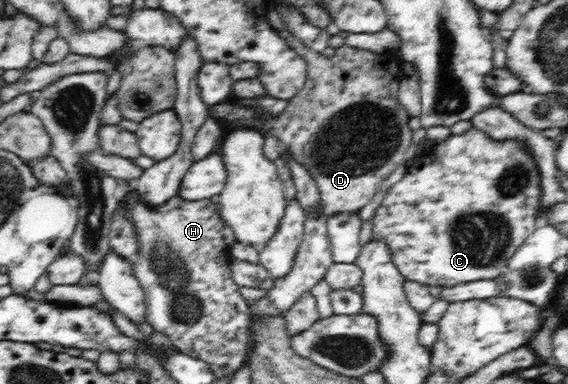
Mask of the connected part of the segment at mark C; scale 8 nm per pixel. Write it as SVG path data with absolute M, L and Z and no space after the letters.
M474 127L461 135L451 134L439 144L424 144L424 149L417 153L420 162L410 167L403 178L393 184L384 196L380 206L376 209L372 225L372 238L383 239L390 255L392 263L399 269L402 276L408 281L417 281L422 285L448 287L466 283L470 281L480 281L480 279L498 279L500 276L510 271L507 267L509 257L534 233L536 230L536 217L540 215L540 170L536 166L534 156L524 148L520 140L507 139L498 141L491 138L486 132Z

